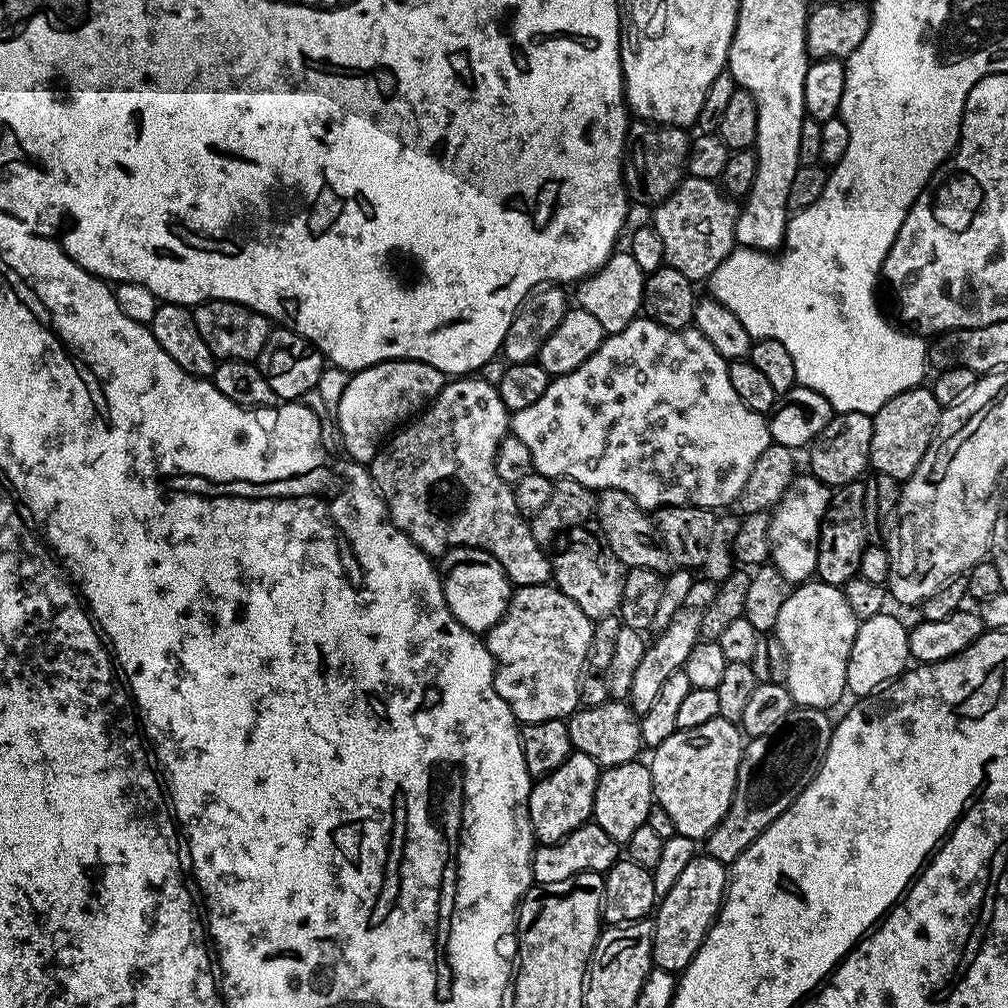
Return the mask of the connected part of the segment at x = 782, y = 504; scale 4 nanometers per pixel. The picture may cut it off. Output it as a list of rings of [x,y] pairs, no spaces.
[[[797,475],[790,491],[780,499],[770,516],[770,535],[772,537],[771,563],[794,586],[799,586],[816,576],[820,533],[834,503],[834,492],[823,484],[817,476]]]

